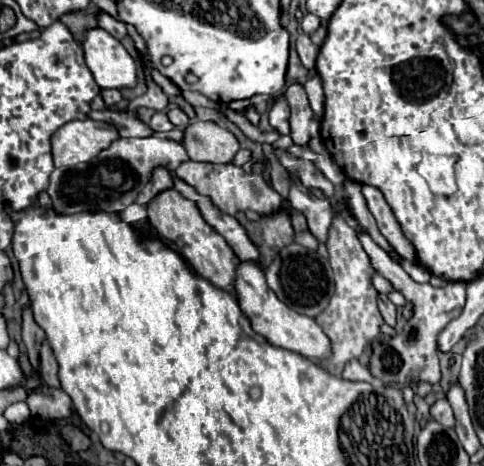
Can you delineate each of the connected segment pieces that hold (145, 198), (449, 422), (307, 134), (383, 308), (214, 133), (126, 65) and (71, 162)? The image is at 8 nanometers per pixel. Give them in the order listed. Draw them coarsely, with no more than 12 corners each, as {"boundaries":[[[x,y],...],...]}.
{"boundaries":[[[155,168],[151,184],[139,194],[149,204],[157,194],[173,188],[171,172]],[[447,398],[431,406],[431,416],[443,426],[455,426],[453,408]],[[301,84],[287,86],[291,138],[307,146],[319,122]],[[378,295],[378,308],[391,328],[397,308],[386,295]],[[213,122],[185,128],[195,162],[231,164],[237,138]],[[109,32],[83,42],[99,88],[135,88],[137,64]],[[73,120],[51,138],[55,166],[89,162],[119,132],[113,124]]]}

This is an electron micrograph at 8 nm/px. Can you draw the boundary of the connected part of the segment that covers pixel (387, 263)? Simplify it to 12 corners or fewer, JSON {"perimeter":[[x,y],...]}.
{"perimeter":[[373,242],[373,268],[409,302],[413,318],[371,350],[383,384],[441,382],[435,340],[461,314],[465,282],[417,284]]}

